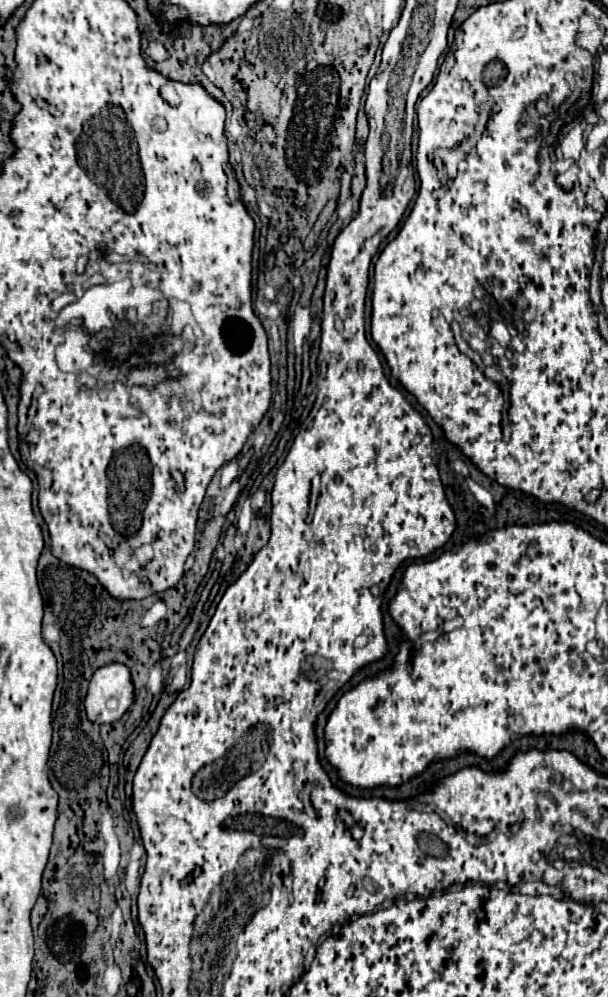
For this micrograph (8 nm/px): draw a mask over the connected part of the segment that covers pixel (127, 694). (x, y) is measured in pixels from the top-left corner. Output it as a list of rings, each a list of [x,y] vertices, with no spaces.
[[[106,664],[98,668],[90,680],[84,700],[90,722],[110,724],[122,718],[134,698],[130,670],[124,664]]]

